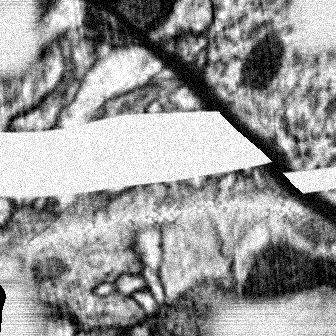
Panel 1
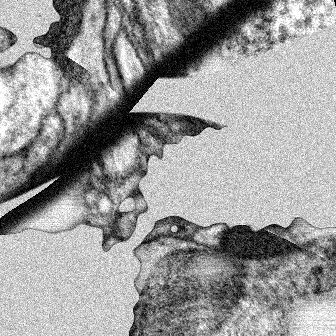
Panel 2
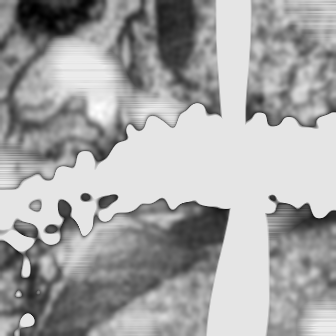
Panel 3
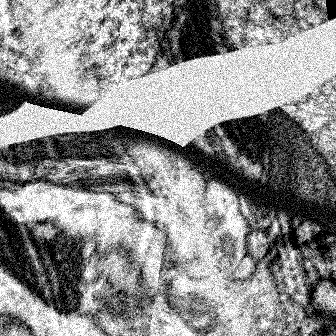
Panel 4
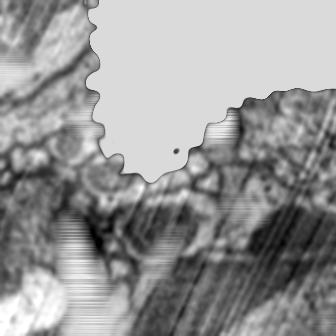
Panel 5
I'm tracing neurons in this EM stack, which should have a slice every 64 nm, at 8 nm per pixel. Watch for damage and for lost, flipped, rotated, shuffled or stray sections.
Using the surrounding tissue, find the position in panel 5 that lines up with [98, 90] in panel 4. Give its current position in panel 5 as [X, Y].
[297, 129]

